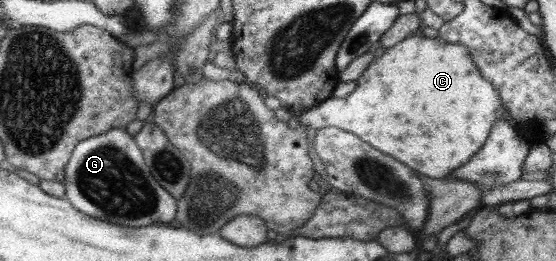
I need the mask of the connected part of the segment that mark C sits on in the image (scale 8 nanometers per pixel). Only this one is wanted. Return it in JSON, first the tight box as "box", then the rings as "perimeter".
{"box":[297,33,507,178],"perimeter":[[[417,33],[410,34],[370,62],[364,74],[356,80],[355,89],[346,98],[330,96],[297,116],[297,120],[306,129],[336,126],[356,134],[376,150],[394,156],[412,170],[430,178],[444,178],[450,170],[468,162],[486,142],[494,122],[507,115],[496,88],[482,78],[466,46]]]}

